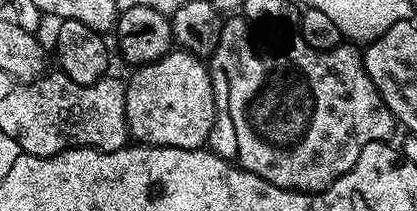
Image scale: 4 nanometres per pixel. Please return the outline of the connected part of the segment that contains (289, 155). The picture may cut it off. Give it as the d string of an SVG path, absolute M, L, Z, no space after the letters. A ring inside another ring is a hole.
M243 19L231 21L225 20L222 27L222 35L216 50L212 52L210 58L210 72L212 75L212 86L214 87L214 99L216 100L216 122L208 136L208 145L213 153L217 153L222 159L233 162L241 169L250 171L270 183L274 187L283 189L296 189L300 193L318 193L328 185L333 185L339 177L346 175L358 163L358 155L362 155L362 147L384 143L389 140L395 129L398 129L398 122L389 111L382 95L376 90L371 82L370 75L367 74L364 66L364 59L361 50L352 43L341 43L335 49L315 49L299 39L284 39L279 45L279 40L264 39L259 41L251 25Z

